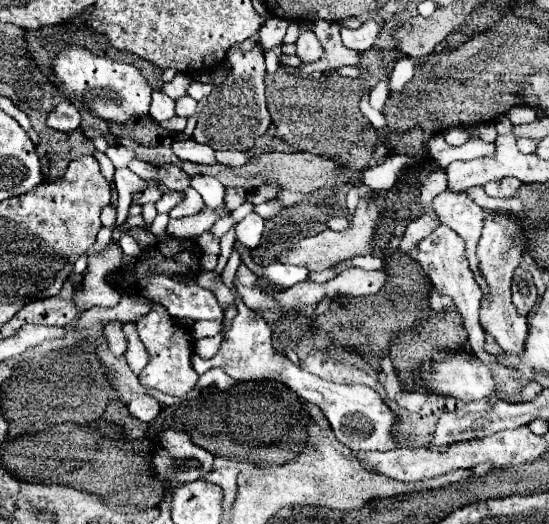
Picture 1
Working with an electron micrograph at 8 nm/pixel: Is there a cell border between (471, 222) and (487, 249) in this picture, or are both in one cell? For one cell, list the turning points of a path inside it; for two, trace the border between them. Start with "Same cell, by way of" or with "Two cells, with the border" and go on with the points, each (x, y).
Two cells, with the border (482, 300), (486, 300), (489, 296), (489, 286), (479, 269), (477, 247), (481, 238), (483, 221), (487, 215)

